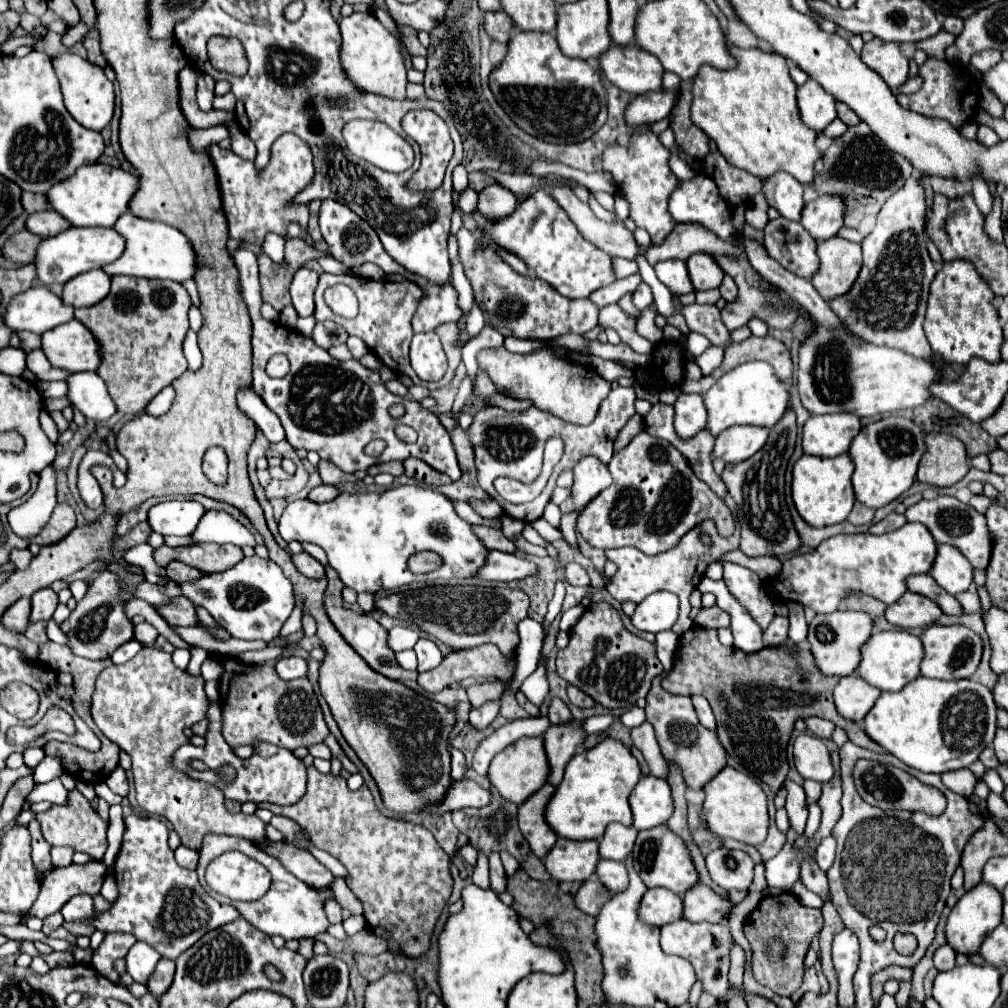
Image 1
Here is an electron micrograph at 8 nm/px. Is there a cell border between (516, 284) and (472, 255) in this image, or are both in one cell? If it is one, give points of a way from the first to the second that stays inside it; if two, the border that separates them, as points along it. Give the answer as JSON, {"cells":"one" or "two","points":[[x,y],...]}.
{"cells":"one","points":[[490,277]]}

